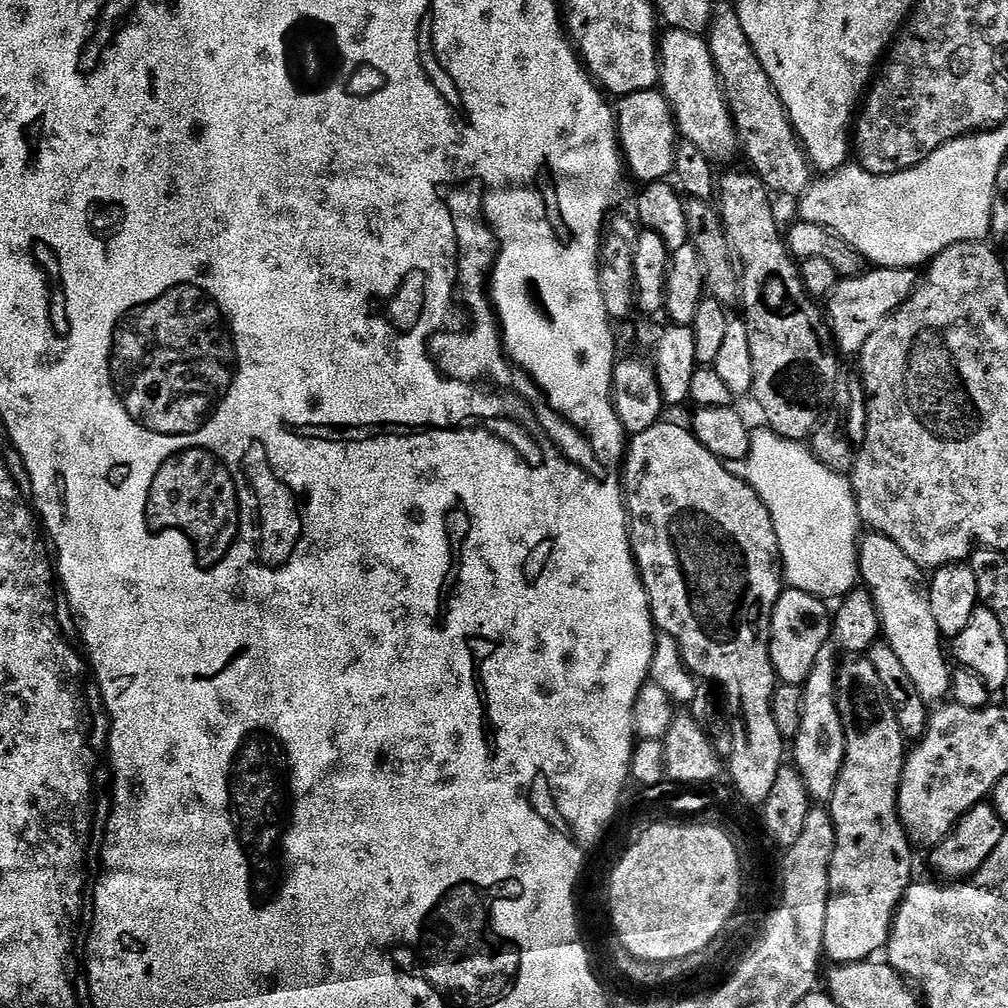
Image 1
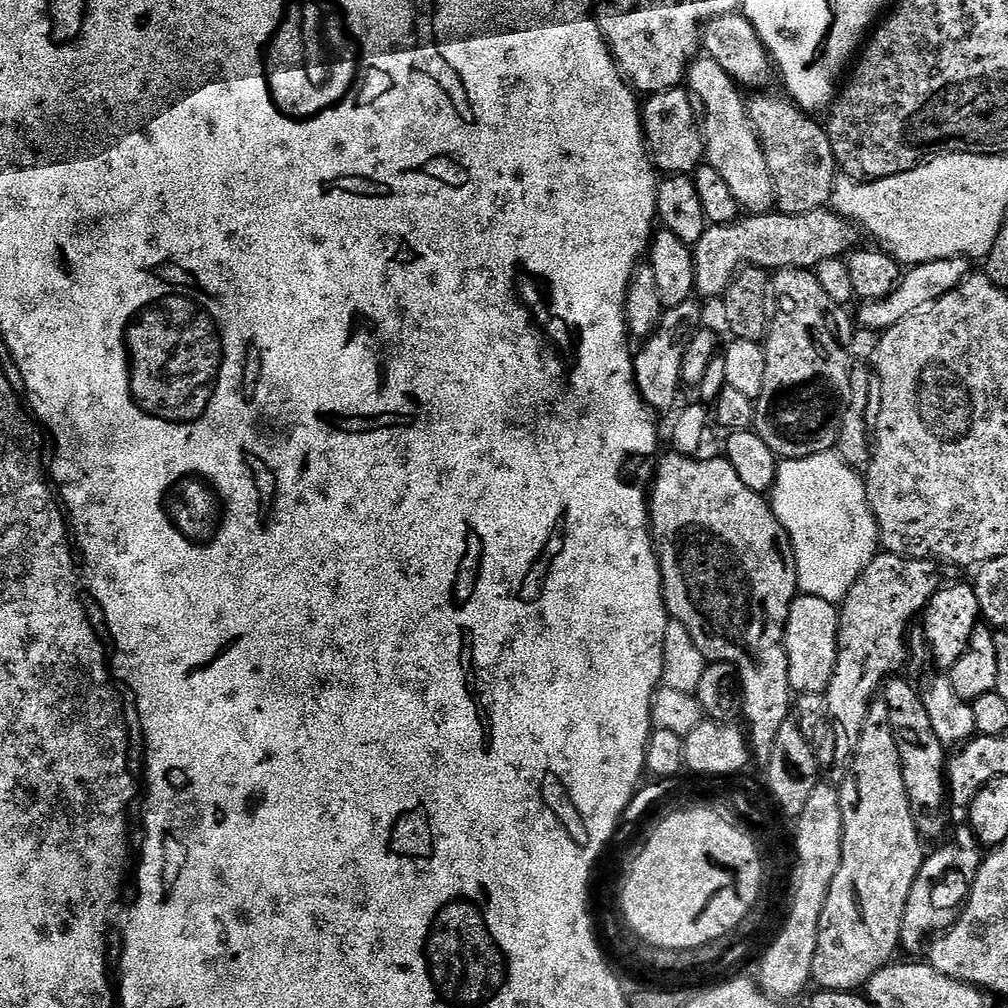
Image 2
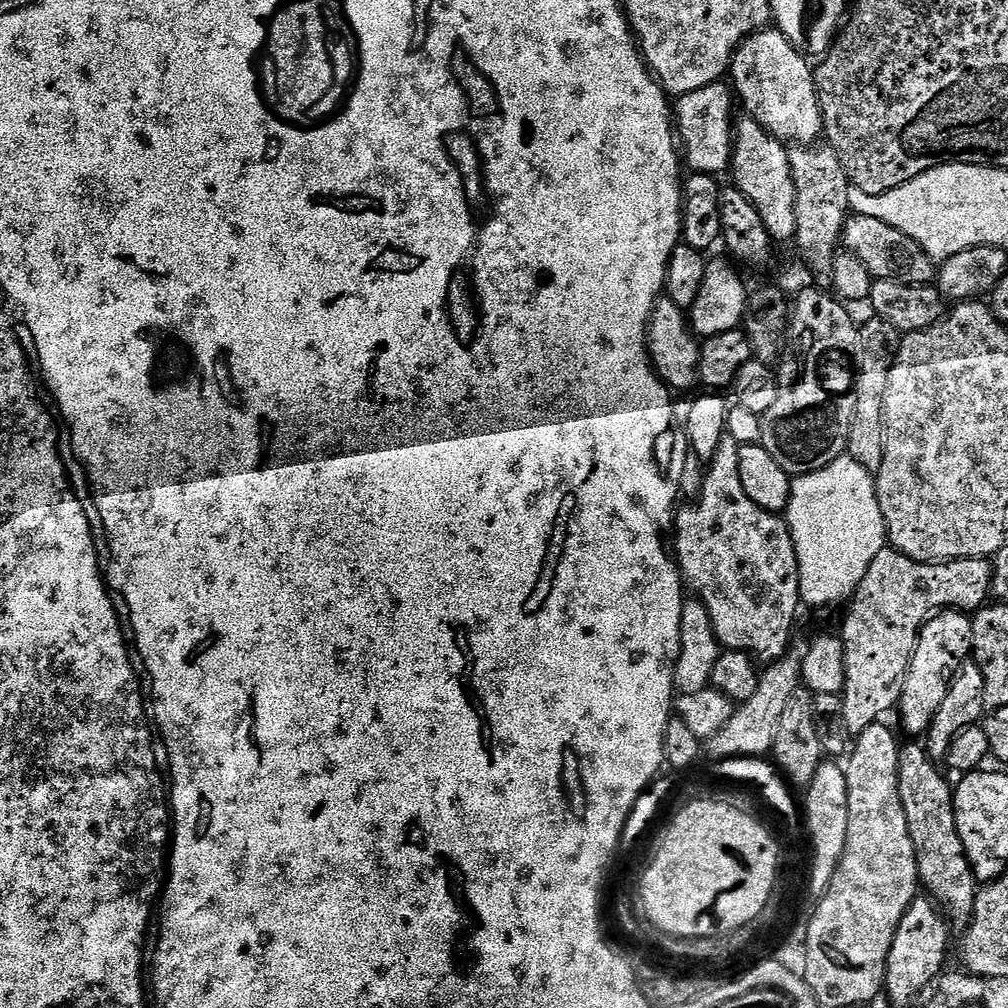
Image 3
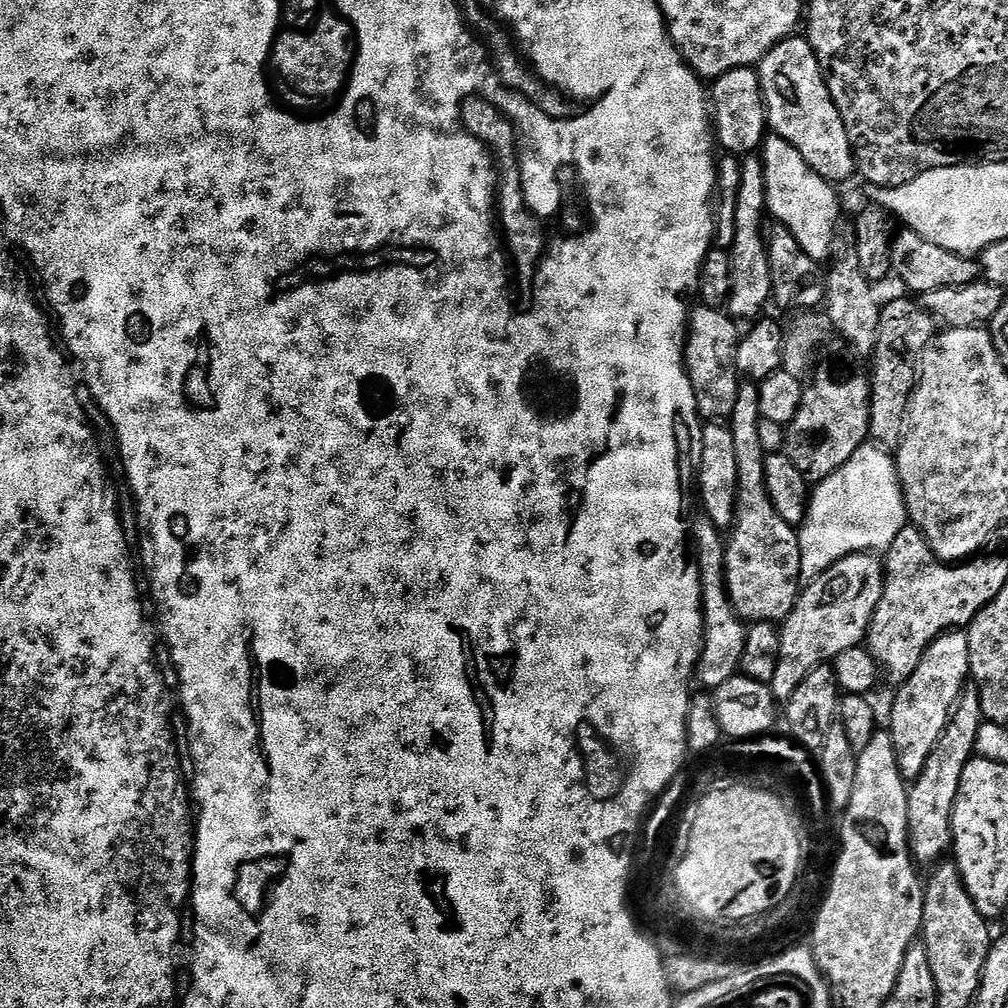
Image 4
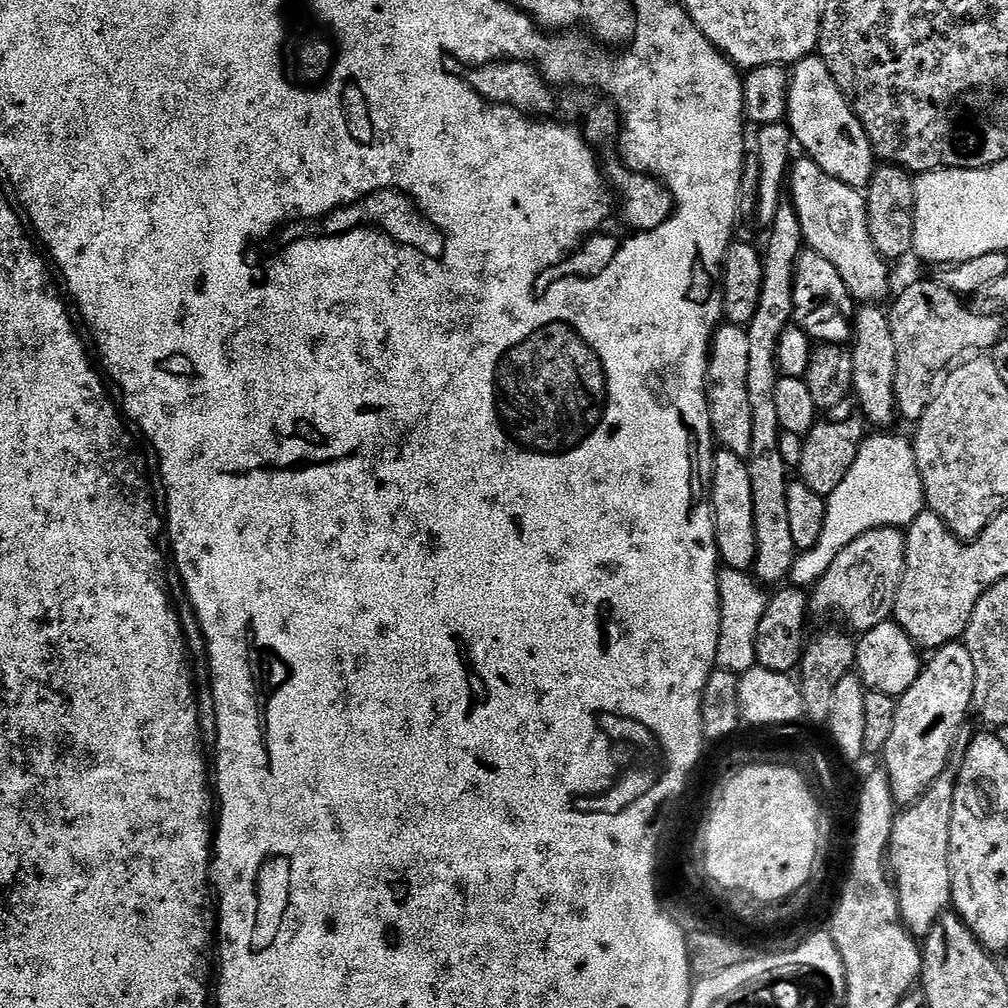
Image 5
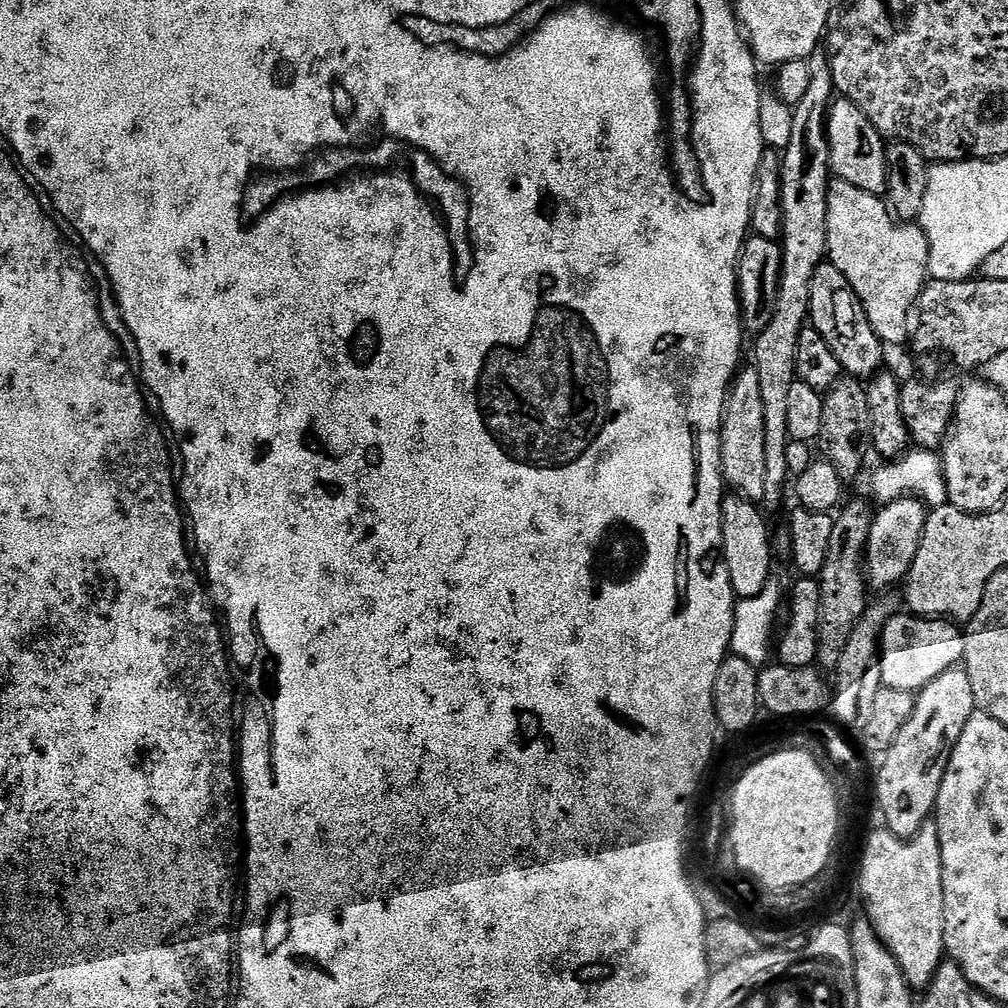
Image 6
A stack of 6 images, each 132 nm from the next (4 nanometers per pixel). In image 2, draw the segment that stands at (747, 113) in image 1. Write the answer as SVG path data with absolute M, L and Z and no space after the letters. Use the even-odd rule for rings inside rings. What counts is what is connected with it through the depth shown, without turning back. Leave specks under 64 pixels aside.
M755 93L755 97L749 99L747 107L774 182L777 209L784 214L800 215L825 207L832 199L833 186L838 179L836 155L830 146L827 129L811 113L804 112L793 104L791 99L766 93Z

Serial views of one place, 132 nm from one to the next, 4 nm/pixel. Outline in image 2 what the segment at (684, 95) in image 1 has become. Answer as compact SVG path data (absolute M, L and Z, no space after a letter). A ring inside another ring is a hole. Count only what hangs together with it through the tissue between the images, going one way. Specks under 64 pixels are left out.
M709 56L697 57L689 65L686 82L703 110L702 136L704 132L707 165L722 175L739 207L751 215L771 213L777 205L775 186L741 87Z

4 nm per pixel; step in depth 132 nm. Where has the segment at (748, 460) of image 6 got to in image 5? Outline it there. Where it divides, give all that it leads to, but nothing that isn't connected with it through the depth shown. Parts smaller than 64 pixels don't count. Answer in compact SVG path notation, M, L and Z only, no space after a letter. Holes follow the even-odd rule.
M721 323L712 338L708 353L708 413L712 435L720 448L747 457L754 434L753 415L750 414L750 393L746 390L746 370L750 363L750 338L747 327Z

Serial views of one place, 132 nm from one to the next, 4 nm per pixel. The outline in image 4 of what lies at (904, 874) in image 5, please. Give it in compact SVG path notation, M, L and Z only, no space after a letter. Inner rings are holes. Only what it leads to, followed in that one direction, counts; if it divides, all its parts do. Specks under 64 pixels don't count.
M965 687L964 691L960 693L960 699L956 701L956 707L952 710L952 717L948 719L948 725L942 738L938 738L938 746L934 746L934 754L930 754L930 758L926 758L926 766L922 770L922 774L918 774L918 778L911 781L908 790L908 838L917 865L932 866L943 861L947 857L944 855L949 855L952 847L952 811L954 802L958 798L958 786L962 782L962 770L974 758L978 730L985 722L979 687Z

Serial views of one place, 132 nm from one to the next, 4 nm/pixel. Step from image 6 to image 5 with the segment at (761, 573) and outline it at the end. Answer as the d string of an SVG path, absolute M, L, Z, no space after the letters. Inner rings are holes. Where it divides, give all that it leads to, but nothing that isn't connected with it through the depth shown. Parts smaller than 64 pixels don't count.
M720 448L712 458L712 517L716 531L716 549L725 568L747 573L756 562L756 527L754 526L754 490L748 461L743 456Z

